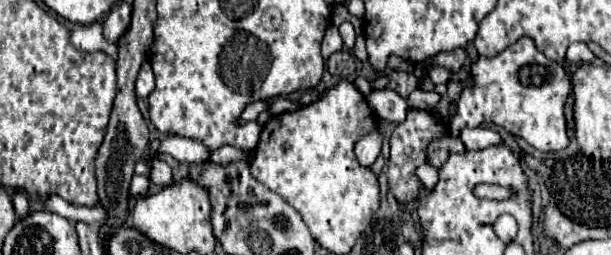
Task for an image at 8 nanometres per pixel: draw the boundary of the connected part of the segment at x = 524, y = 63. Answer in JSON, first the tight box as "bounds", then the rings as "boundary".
{"bounds":[450,37,570,153],"boundary":[[[522,37],[494,57],[480,57],[472,65],[472,77],[474,77],[474,87],[468,87],[462,91],[462,95],[458,99],[458,109],[456,109],[454,117],[450,119],[450,135],[454,135],[454,137],[460,135],[460,131],[464,127],[480,127],[480,123],[494,123],[494,125],[506,129],[508,133],[522,137],[524,141],[528,141],[534,149],[538,149],[542,153],[554,153],[568,145],[566,121],[564,121],[564,101],[570,93],[570,77],[556,61],[550,61],[544,53],[540,53],[534,47],[532,39]]]}

